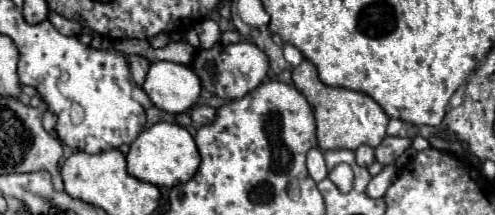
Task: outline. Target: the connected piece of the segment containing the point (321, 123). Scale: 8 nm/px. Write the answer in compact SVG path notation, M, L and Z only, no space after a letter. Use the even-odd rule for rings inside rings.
M304 60L298 68L292 70L294 86L306 96L308 104L314 108L316 116L316 136L320 150L356 150L362 144L376 148L386 138L388 116L386 112L364 92L354 92L348 88L330 88L320 82L316 66Z

